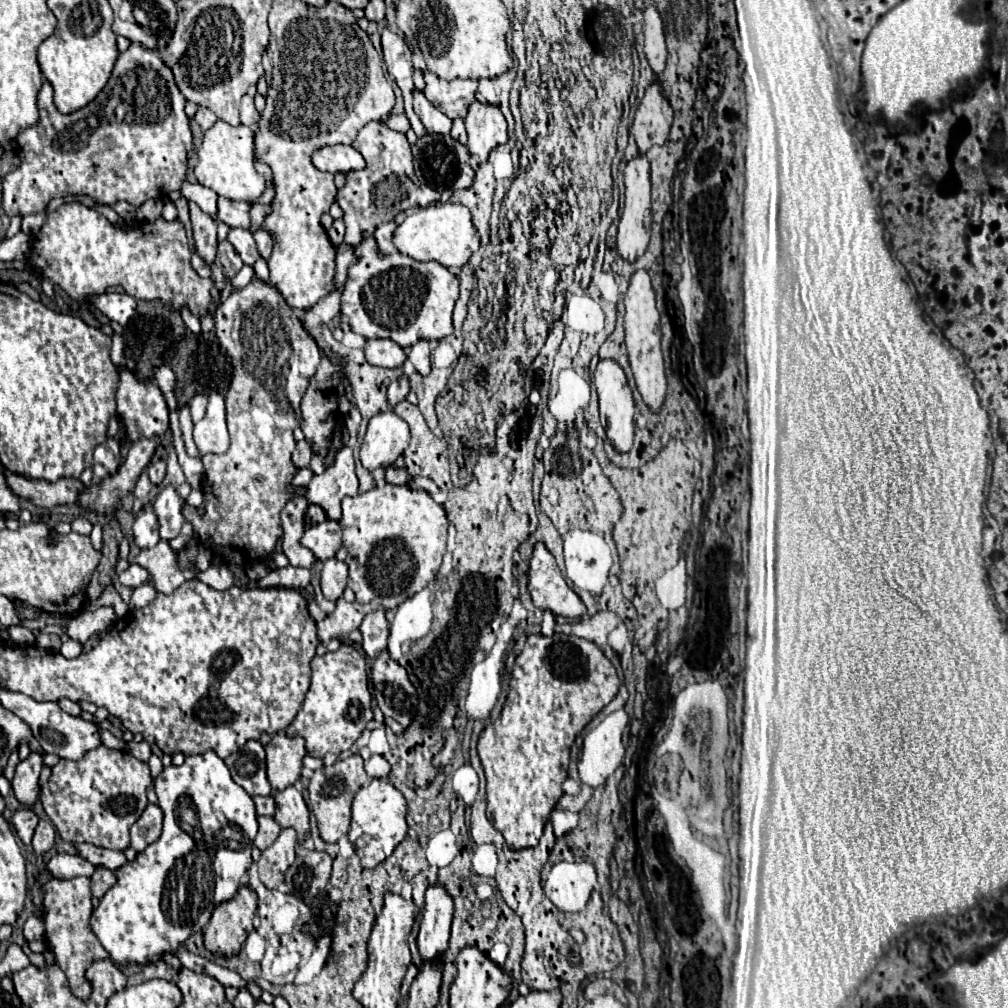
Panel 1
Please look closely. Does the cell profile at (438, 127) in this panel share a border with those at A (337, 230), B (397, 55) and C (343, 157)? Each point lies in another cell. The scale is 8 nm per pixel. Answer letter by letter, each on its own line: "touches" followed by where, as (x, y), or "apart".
A: apart
B: touches (416, 113)
C: apart

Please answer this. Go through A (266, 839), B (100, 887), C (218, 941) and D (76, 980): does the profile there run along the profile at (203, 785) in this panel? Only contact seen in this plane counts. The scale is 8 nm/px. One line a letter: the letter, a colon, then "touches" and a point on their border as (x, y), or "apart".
A: touches (257, 830)
B: touches (111, 886)
C: touches (217, 904)
D: touches (96, 936)

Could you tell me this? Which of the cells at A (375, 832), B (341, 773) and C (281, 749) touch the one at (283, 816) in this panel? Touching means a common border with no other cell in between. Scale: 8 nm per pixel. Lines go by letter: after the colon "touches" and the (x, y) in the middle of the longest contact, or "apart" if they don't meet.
A: apart
B: touches (307, 805)
C: touches (285, 787)

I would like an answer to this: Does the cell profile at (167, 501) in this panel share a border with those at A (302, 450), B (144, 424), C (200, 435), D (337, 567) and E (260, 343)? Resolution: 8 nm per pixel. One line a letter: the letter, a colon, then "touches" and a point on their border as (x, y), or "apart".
A: apart
B: apart
C: apart
D: apart
E: touches (183, 513)

